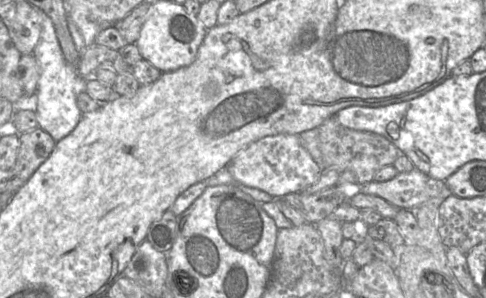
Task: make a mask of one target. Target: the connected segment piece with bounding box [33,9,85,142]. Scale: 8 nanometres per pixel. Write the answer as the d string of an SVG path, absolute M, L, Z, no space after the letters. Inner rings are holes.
M41 9L38 10L41 18L41 34L34 48L39 66L39 81L36 91L36 117L38 127L45 130L58 142L68 136L78 125L82 112L77 105L77 94L84 90L84 78L65 58L59 44L52 19Z

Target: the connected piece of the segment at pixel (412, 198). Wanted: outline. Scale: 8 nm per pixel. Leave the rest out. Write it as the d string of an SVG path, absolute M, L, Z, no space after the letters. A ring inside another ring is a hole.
M416 167L410 172L399 172L388 181L371 181L361 185L361 192L381 197L398 208L408 210L415 210L448 191L445 181L434 179Z

